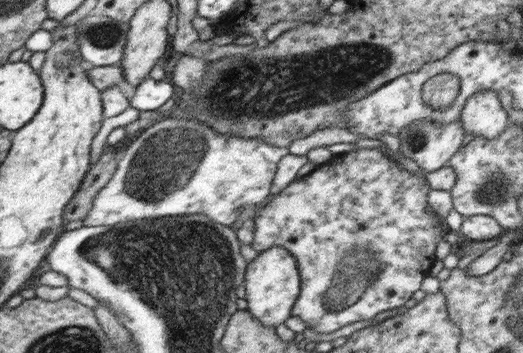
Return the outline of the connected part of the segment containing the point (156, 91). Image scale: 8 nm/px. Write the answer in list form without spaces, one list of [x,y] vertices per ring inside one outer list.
[[[146,78],[142,84],[136,88],[134,96],[131,98],[131,106],[140,110],[158,110],[160,106],[174,96],[175,86],[170,82],[150,80]]]

